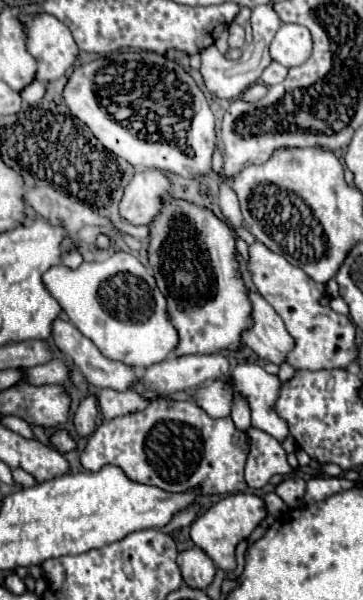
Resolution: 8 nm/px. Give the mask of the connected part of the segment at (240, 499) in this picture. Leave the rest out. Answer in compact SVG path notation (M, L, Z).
M237 493L237 495L227 495L221 501L217 501L207 513L203 513L199 519L193 521L191 525L191 539L197 547L201 547L217 567L223 571L233 571L237 567L235 561L235 549L237 545L251 535L251 531L267 517L267 507L265 501L257 495L251 493Z

